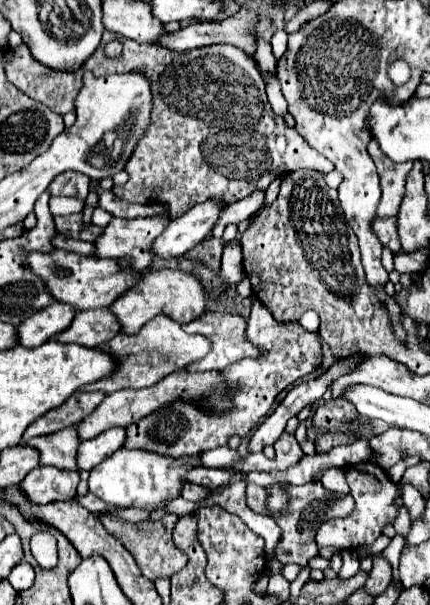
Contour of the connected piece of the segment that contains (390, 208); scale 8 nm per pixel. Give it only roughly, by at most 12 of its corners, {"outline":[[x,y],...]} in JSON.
{"outline":[[369,143],[379,179],[381,201],[375,217],[395,217],[403,199],[403,181],[413,161],[395,163]]}

